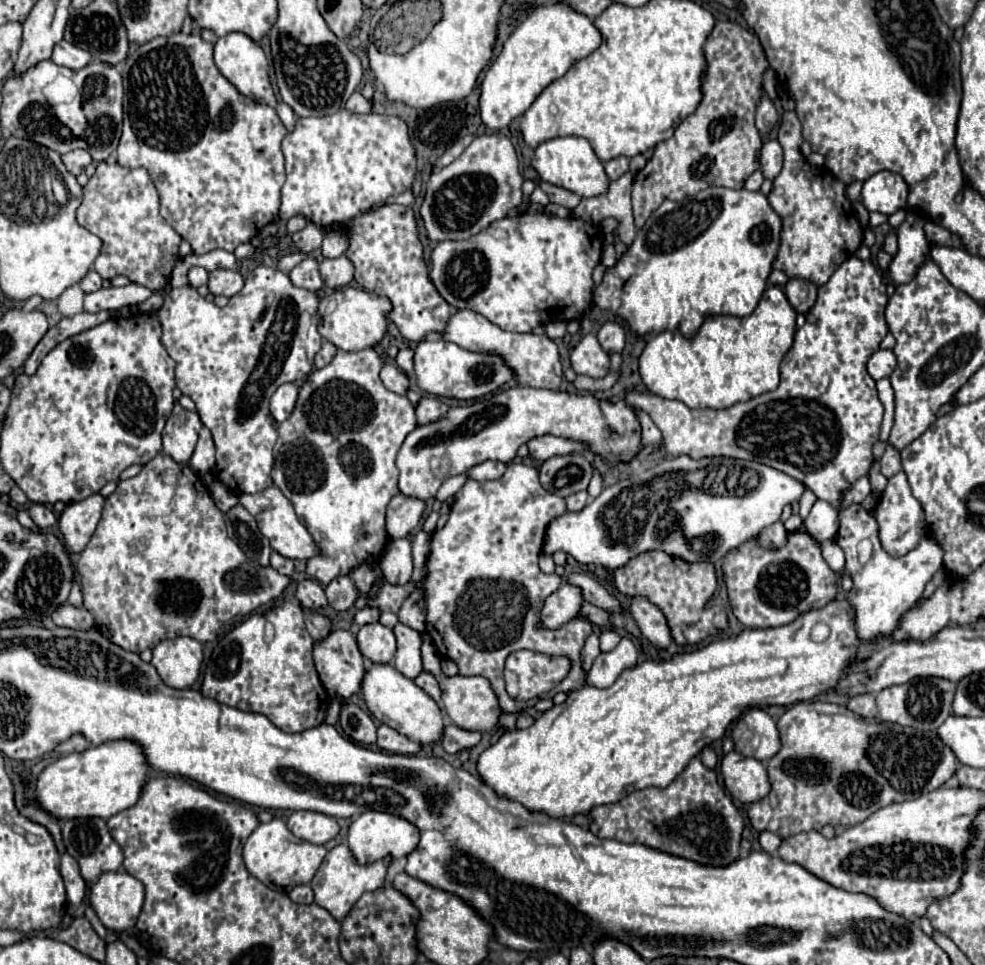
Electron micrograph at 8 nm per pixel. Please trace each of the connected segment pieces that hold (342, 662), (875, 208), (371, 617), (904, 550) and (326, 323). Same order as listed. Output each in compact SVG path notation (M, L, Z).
M334 630L330 632L330 636L322 642L314 644L314 662L316 662L316 670L320 676L320 682L324 684L324 688L328 690L330 696L344 696L350 698L352 694L358 694L362 688L362 678L364 678L364 656L358 650L356 638L346 632L346 630Z
M878 172L870 176L862 186L862 204L870 212L894 214L896 210L906 208L908 184L900 174L894 172Z
M366 606L366 608L362 608L362 610L356 612L354 622L358 626L364 626L364 624L370 624L370 622L378 622L378 618L380 618L380 610L374 608L374 606Z
M898 472L896 476L892 476L888 480L888 486L886 490L882 492L880 496L880 502L874 510L874 516L878 520L878 526L880 526L880 542L882 542L882 548L890 554L890 556L904 556L908 554L910 550L914 550L918 546L918 542L924 538L926 534L926 522L924 522L924 512L922 512L922 506L920 502L912 496L912 490L910 490L910 484L906 480L906 474L904 472Z
M344 286L332 292L332 296L324 296L318 308L318 314L322 316L322 322L318 326L320 334L336 344L340 350L364 350L376 346L386 330L388 330L388 314L392 310L392 302L386 296L372 294L362 288Z

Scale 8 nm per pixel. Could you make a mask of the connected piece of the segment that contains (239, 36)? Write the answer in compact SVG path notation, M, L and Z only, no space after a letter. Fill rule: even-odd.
M232 32L232 34L226 34L222 38L218 38L216 46L214 46L214 62L218 66L218 70L244 94L244 96L250 96L250 98L260 98L264 100L266 104L274 106L279 118L291 132L296 126L296 118L293 110L289 105L284 102L276 102L276 96L274 96L274 90L270 86L270 78L268 78L268 60L266 60L266 54L264 50L258 46L258 42L254 42L250 36L242 34L242 32Z

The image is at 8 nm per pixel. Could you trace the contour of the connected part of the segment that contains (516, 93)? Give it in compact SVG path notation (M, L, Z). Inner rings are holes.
M558 2L532 10L508 36L502 52L484 76L480 86L480 118L484 126L490 130L508 126L530 108L530 104L550 82L564 76L574 62L592 54L600 44L602 36L592 20L574 12L570 6Z

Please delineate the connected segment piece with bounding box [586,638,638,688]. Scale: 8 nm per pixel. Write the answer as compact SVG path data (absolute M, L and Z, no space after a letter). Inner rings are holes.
M622 638L620 644L612 652L600 654L592 662L592 668L586 674L586 684L598 686L598 688L612 686L614 678L618 678L618 674L622 674L622 670L636 666L636 658L638 658L636 646L628 638Z

